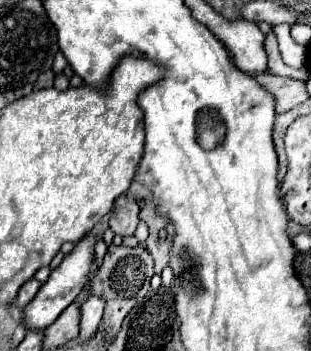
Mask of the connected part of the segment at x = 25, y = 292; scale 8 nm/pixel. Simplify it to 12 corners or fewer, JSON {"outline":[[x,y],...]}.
{"outline":[[36,278],[28,280],[18,296],[16,306],[24,308],[40,290]]}

